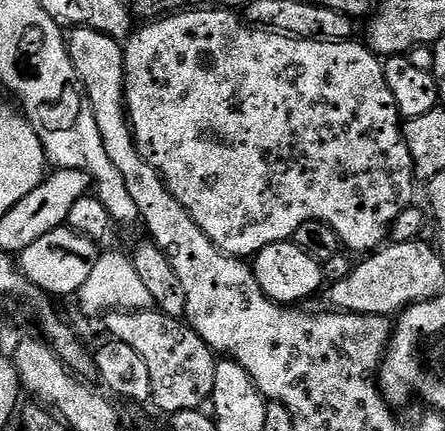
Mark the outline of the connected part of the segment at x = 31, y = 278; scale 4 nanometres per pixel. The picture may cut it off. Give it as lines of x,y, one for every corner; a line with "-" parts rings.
64,226
57,230
49,230
49,234
44,234
37,238
37,242
25,246
25,250
18,253
17,263
27,281
40,293
74,297
81,290
81,286
89,282
89,274
93,274
100,255
101,248
96,241

